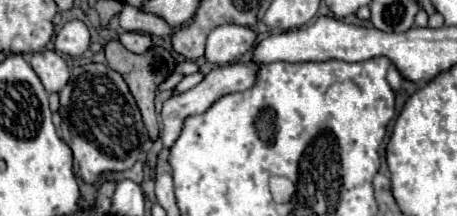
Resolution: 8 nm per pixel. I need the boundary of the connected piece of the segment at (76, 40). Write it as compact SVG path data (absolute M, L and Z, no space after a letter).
M82 21L66 23L56 35L56 51L78 57L90 47L90 31Z

